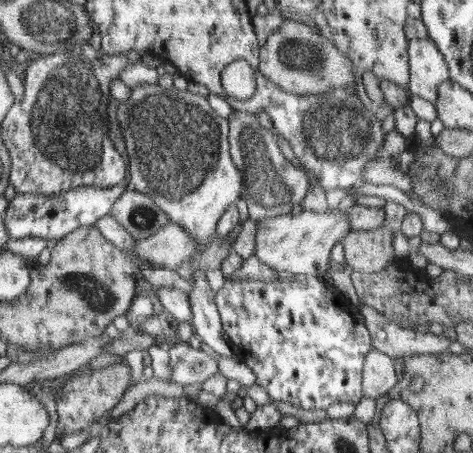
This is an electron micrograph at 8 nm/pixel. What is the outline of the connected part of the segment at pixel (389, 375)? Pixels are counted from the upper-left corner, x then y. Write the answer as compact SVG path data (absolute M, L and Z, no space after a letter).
M372 349L365 366L363 390L365 397L378 400L378 396L386 396L390 388L396 384L396 368L394 360L383 351Z

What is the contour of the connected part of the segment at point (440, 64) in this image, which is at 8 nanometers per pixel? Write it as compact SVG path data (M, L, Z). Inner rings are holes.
M413 38L408 45L410 60L410 95L420 96L428 102L436 102L440 84L450 78L450 68L443 58L442 51L432 38Z

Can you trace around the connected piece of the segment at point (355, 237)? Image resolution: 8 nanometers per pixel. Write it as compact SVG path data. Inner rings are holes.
M382 225L372 230L351 230L344 238L346 260L351 271L364 274L380 273L387 268L392 258L392 233Z

